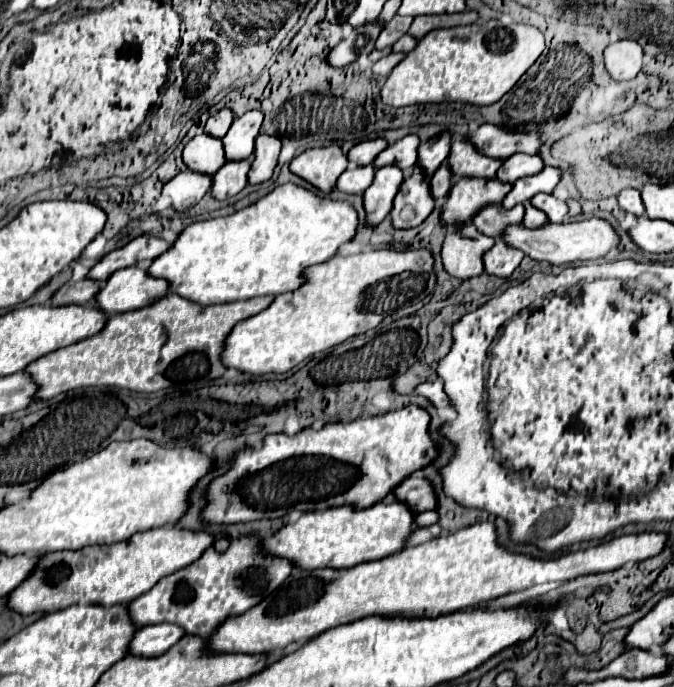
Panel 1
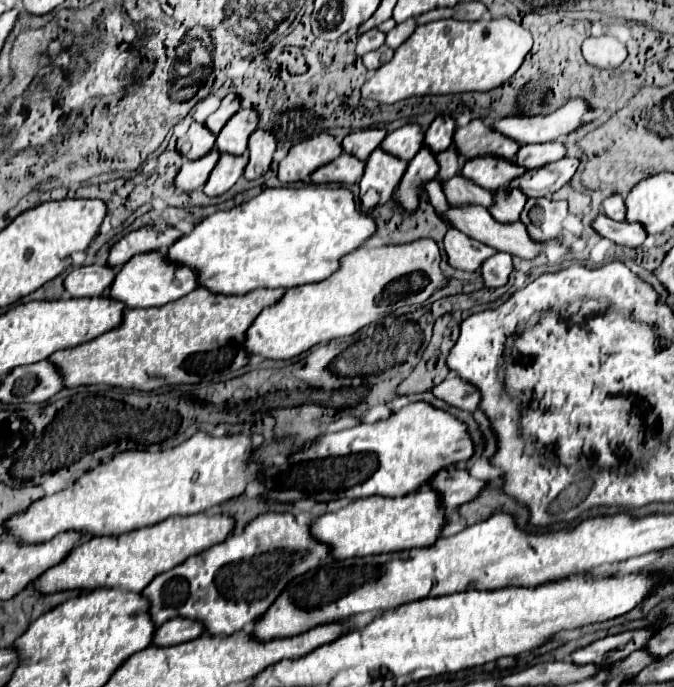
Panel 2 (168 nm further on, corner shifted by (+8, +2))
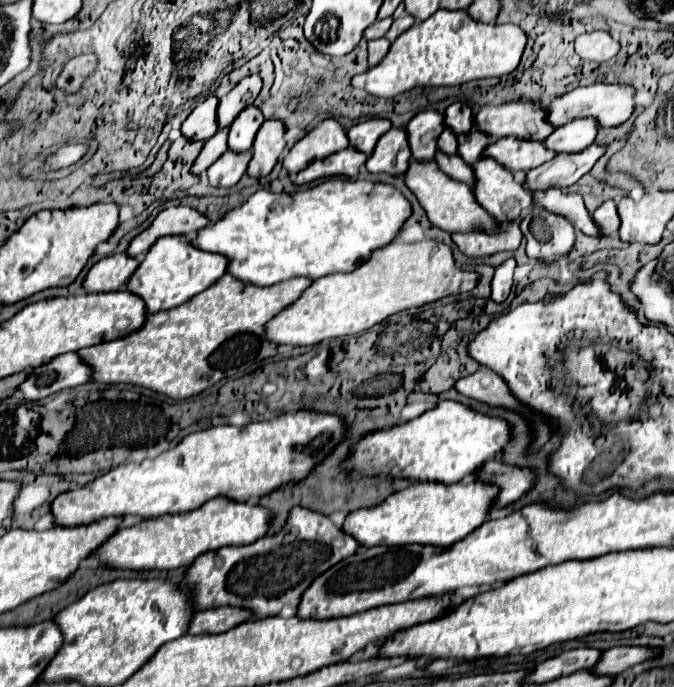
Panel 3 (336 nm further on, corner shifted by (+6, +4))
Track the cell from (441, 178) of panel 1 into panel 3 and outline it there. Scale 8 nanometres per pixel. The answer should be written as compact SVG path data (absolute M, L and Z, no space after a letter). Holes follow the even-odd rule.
M472 128L470 132L458 136L458 154L464 162L472 166L480 158L486 144L488 144L488 136L478 132L478 128Z

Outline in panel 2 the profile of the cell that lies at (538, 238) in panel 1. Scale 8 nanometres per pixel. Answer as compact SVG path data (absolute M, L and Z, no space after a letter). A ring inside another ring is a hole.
M450 206L446 212L438 214L438 218L442 218L448 226L468 234L470 238L486 244L486 246L492 246L496 248L498 252L508 252L512 256L518 256L518 258L536 258L544 246L552 244L552 242L530 242L528 234L526 234L526 228L520 224L520 222L512 222L512 224L500 224L496 222L494 218L490 218L490 212L484 208L484 206Z

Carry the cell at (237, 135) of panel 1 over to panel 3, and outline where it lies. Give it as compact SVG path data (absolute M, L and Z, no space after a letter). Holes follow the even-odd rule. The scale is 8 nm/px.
M256 106L244 108L236 120L230 124L230 134L228 134L228 146L234 152L248 152L252 148L252 140L262 126L264 118L262 112Z

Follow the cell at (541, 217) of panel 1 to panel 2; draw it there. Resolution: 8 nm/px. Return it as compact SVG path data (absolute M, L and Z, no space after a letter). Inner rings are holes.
M500 188L494 192L494 204L488 208L488 212L498 222L518 222L524 204L526 204L526 196L520 190Z

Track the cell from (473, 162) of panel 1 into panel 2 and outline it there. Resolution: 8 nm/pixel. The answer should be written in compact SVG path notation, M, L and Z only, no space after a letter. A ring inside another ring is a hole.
M472 120L464 128L458 128L454 134L454 146L466 158L476 158L478 154L502 154L504 158L514 158L520 150L520 144L512 138L502 136L484 120Z

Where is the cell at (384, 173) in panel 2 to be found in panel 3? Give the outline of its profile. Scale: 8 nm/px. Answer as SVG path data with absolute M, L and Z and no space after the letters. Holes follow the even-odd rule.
M392 128L390 132L386 132L378 140L372 156L366 162L366 168L372 174L384 172L384 174L390 174L390 176L402 176L408 170L410 158L412 156L410 156L406 132Z

